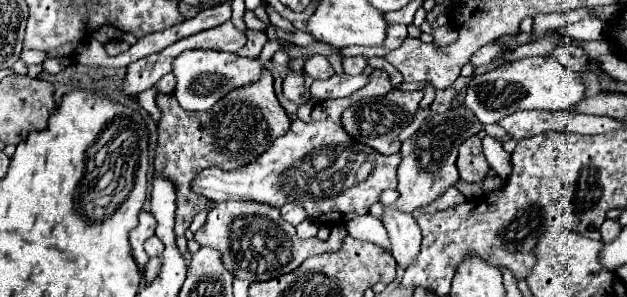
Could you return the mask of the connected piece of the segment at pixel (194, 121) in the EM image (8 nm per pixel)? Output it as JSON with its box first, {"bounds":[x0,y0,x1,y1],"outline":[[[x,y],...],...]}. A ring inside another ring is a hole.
{"bounds":[154,70,290,236],"outline":[[[264,70],[256,84],[228,92],[228,96],[220,98],[208,112],[182,110],[172,94],[156,96],[156,104],[162,110],[162,120],[158,124],[154,168],[176,184],[176,236],[182,236],[188,230],[196,212],[212,206],[210,200],[190,190],[190,182],[198,172],[210,166],[218,166],[222,170],[240,168],[260,156],[278,136],[288,132],[290,118],[274,94],[272,82],[270,70]]]}

